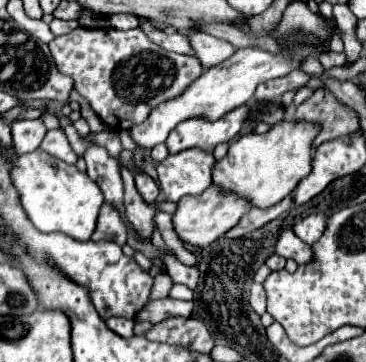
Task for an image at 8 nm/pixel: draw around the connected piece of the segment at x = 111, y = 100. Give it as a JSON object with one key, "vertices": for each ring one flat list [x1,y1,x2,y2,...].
{"vertices":[[76,27,68,35,54,37,50,41,50,51,58,71,74,79,74,89,112,131,140,125,156,103,180,97,202,73,202,65,194,55,160,49,138,27,128,31,112,27]]}

